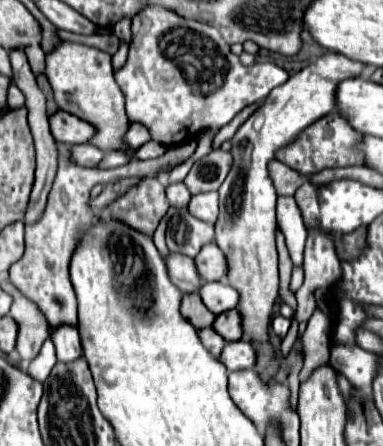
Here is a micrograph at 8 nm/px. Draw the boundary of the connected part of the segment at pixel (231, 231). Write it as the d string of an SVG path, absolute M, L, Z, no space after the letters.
M327 52L325 56L317 58L315 62L311 62L307 68L303 68L301 72L293 74L285 84L277 86L277 90L273 90L261 104L259 110L255 110L249 120L239 126L239 130L235 132L235 136L231 138L233 148L231 148L231 156L235 160L233 170L229 172L229 176L225 178L225 182L219 188L219 218L215 222L215 244L221 248L221 252L225 254L227 260L227 272L225 272L225 282L229 286L233 286L239 292L239 304L237 310L241 314L241 326L243 326L243 338L247 342L251 342L257 350L257 372L261 374L261 378L269 378L273 380L273 376L279 370L279 358L271 346L269 340L269 320L271 320L271 310L273 310L273 302L279 296L279 272L277 272L277 248L275 248L275 230L277 230L277 222L275 222L275 188L273 182L269 178L267 172L267 164L275 158L275 152L285 146L287 142L293 142L293 138L297 138L297 134L311 126L315 120L323 118L325 114L333 112L337 106L337 86L339 82L347 80L347 78L357 78L361 76L365 70L365 64L361 62L353 62L349 58L345 58L343 54L337 52Z

